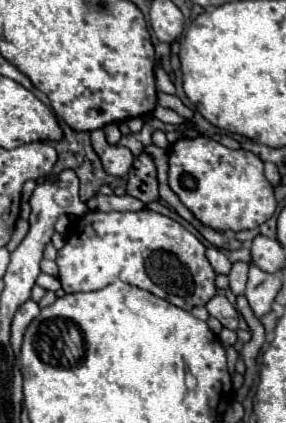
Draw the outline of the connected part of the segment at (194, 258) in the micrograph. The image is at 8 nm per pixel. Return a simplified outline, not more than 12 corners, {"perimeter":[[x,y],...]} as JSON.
{"perimeter":[[148,208],[76,218],[66,294],[114,280],[182,310],[216,294],[206,246]]}

